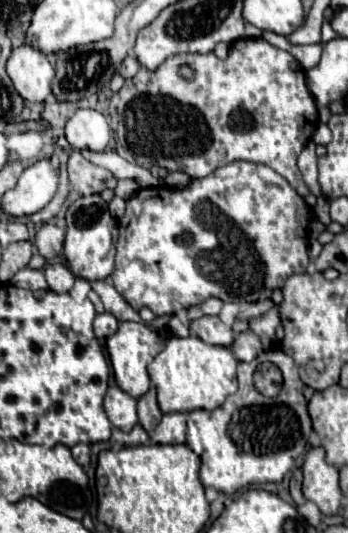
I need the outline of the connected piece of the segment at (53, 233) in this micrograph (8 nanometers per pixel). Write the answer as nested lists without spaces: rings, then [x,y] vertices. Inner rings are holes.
[[[44,223],[38,233],[36,233],[36,249],[42,257],[46,257],[48,261],[56,259],[62,249],[64,249],[64,235],[66,231],[52,225],[52,223]]]

